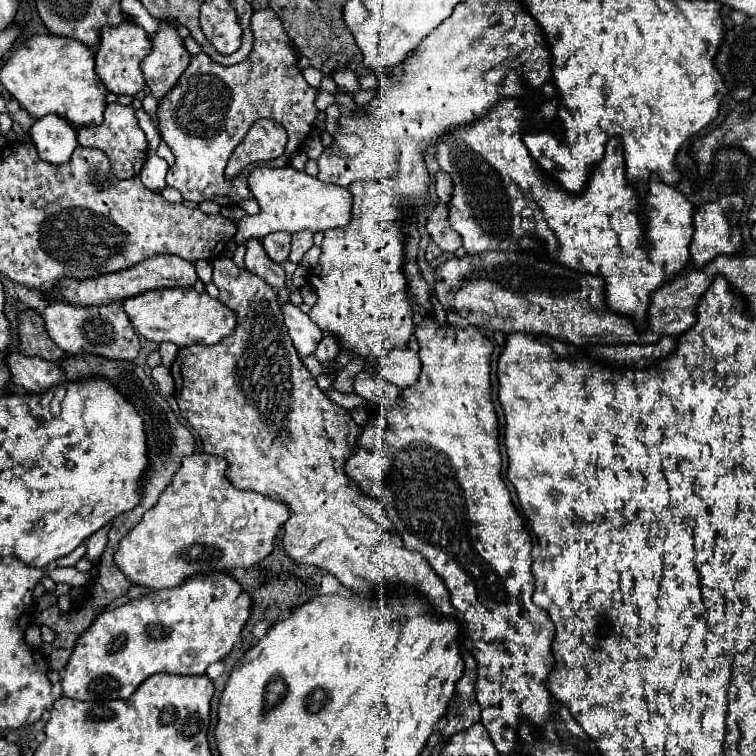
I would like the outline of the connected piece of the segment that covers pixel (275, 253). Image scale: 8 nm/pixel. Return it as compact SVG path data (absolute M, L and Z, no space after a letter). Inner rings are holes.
M271 233L263 239L263 247L269 259L273 259L275 263L283 263L287 261L289 251L291 251L291 235L289 233Z

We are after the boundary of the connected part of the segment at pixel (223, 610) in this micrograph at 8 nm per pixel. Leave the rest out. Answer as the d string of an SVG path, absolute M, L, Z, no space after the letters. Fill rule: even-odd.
M195 575L187 583L153 591L141 599L133 599L121 607L101 613L89 629L79 635L73 653L65 665L65 675L61 679L63 695L79 701L105 701L105 699L129 699L135 689L155 673L177 673L177 675L203 675L205 669L221 661L231 653L233 645L241 641L241 629L251 613L251 599L241 589L241 585L225 575Z

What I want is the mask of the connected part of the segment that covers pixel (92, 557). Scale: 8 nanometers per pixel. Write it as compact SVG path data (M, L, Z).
M105 525L103 529L99 529L99 531L95 531L87 541L85 541L85 545L87 545L87 559L89 561L97 561L99 557L101 557L101 553L103 553L103 549L105 549L105 545L107 545L107 533L109 533L109 525Z

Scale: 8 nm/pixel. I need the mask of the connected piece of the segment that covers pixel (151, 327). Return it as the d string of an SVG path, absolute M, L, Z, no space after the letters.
M193 287L159 289L135 295L123 303L125 313L133 321L135 329L149 341L175 343L177 347L189 345L215 345L235 331L237 317L219 299L211 299L207 293L197 293Z

